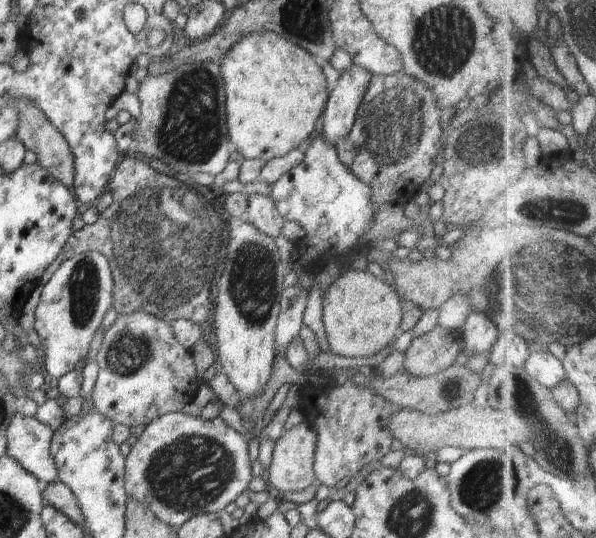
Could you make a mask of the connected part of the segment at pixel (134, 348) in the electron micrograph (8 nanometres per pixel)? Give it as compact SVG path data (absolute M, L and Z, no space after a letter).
M148 312L118 316L120 320L112 322L112 328L108 328L104 334L96 356L98 374L90 398L93 406L100 414L110 418L114 425L124 425L128 428L146 426L164 414L182 412L184 406L196 398L198 390L204 387L204 379L199 377L191 351L176 340L170 323Z

